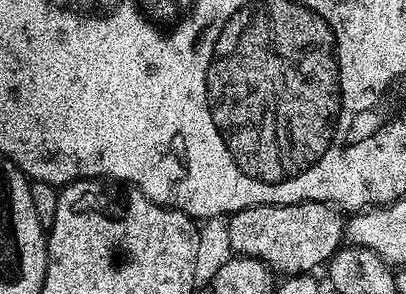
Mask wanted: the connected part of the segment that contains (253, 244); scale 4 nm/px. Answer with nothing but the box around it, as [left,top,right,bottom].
[228,202,346,276]

